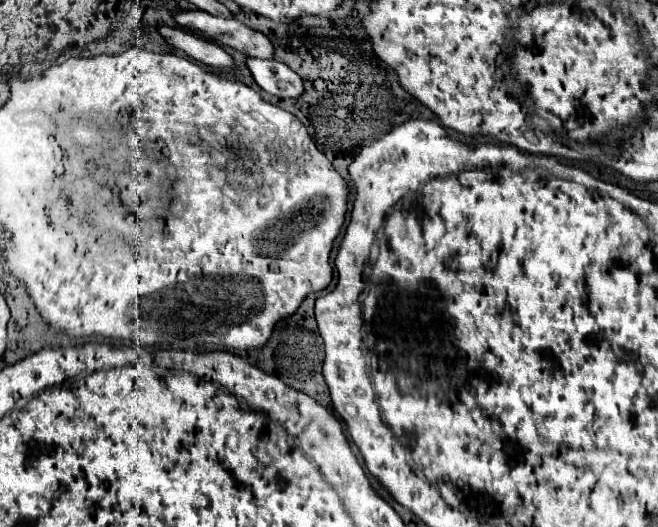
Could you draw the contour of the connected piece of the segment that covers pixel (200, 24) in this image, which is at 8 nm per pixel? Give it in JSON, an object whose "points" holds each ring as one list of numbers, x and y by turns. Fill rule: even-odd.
{"points":[[196,10,196,12,180,12,176,16,176,22,190,30,192,34,198,34,200,38,212,40,220,46,230,46,244,56,250,58,274,58,274,46,272,42,258,30,252,30,244,26,238,20,224,20,216,18,208,12]]}

